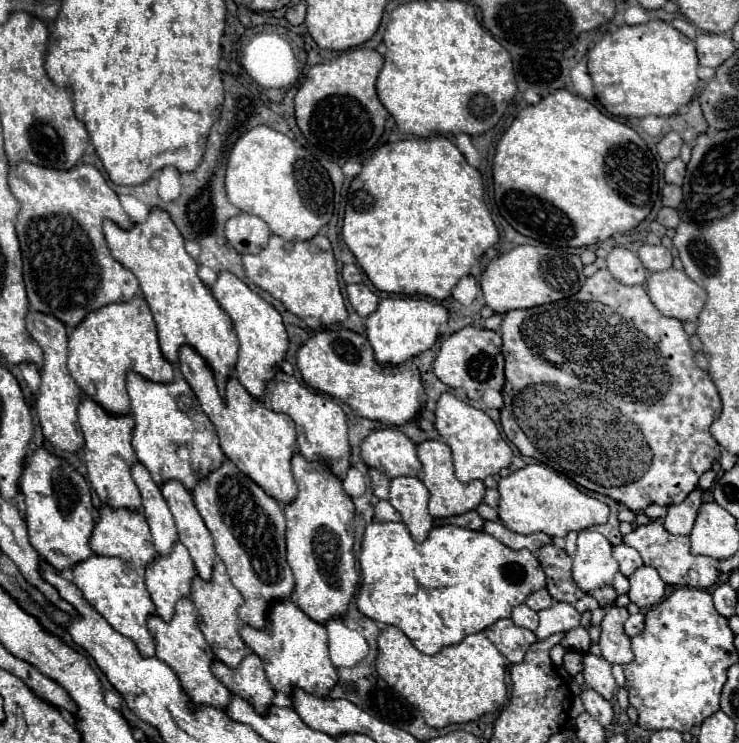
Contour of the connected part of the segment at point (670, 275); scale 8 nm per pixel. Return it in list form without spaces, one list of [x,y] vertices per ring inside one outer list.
[[[678,269],[652,273],[648,277],[648,295],[660,313],[680,321],[696,321],[708,299],[704,287]]]

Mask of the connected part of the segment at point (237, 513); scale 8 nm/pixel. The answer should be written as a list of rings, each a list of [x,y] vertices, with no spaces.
[[[230,459],[200,479],[192,489],[192,497],[214,537],[216,553],[224,561],[232,585],[244,597],[244,603],[238,607],[240,619],[248,625],[264,625],[268,605],[274,599],[290,597],[294,589],[294,575],[286,563],[286,519],[280,503]]]

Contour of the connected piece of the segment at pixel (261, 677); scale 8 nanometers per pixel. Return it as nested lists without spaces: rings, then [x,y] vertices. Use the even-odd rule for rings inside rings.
[[[246,655],[238,667],[228,667],[222,661],[214,659],[212,673],[226,685],[230,693],[242,695],[258,713],[266,713],[268,705],[272,703],[274,689],[266,679],[258,655]]]

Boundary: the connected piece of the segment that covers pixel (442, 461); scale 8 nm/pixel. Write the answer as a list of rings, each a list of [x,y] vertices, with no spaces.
[[[422,441],[418,445],[418,459],[422,463],[422,483],[430,491],[430,503],[428,511],[432,517],[452,517],[462,515],[466,511],[476,509],[484,499],[484,483],[460,483],[454,477],[454,465],[452,465],[452,453],[450,447],[444,441]]]

